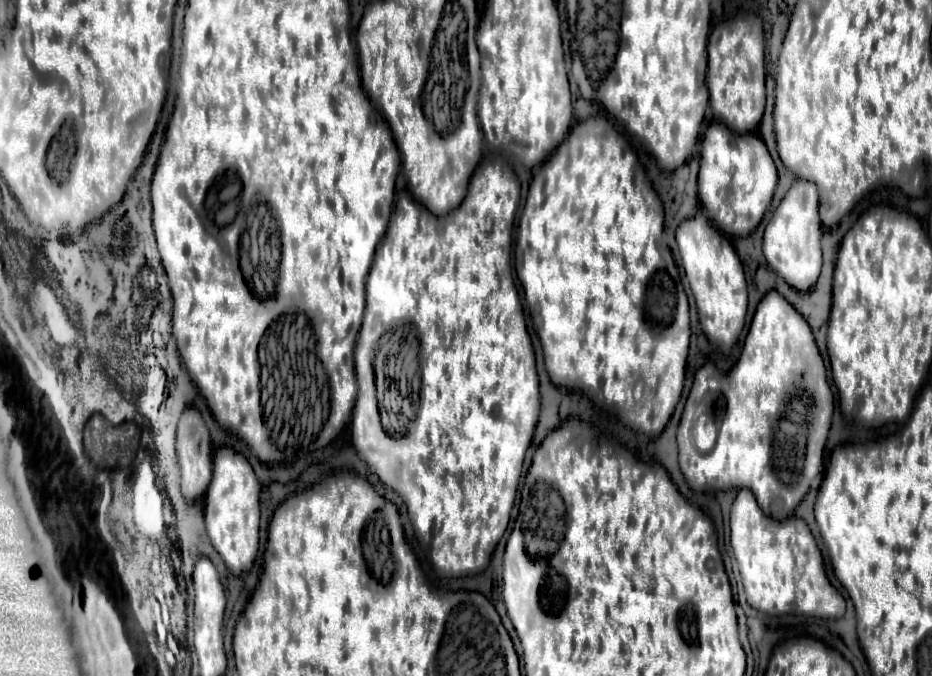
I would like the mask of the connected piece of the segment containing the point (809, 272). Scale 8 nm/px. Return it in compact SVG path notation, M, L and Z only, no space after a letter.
M798 179L790 187L782 203L778 205L764 233L764 257L768 265L790 287L796 287L798 291L810 291L822 269L822 249L820 249L822 225L820 225L820 215L816 213L816 209L818 209L816 185L812 185L812 181Z

